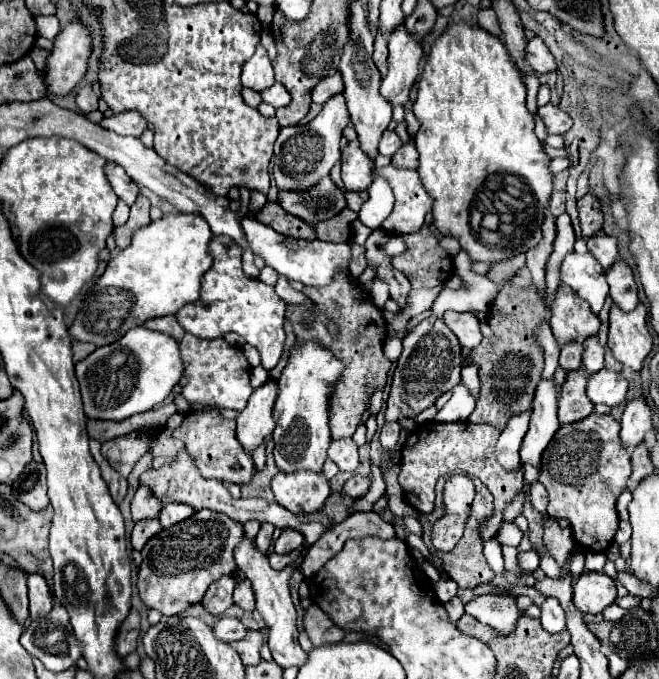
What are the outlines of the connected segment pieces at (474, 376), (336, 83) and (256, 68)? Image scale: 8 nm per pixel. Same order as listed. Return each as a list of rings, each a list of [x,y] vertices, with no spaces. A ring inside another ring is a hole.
[[[468,364],[466,368],[462,368],[462,384],[468,388],[474,400],[480,398],[480,378],[478,378],[478,368],[474,364]]]
[[[336,72],[334,76],[322,78],[318,82],[318,86],[312,90],[312,102],[316,104],[324,104],[332,94],[338,94],[344,90],[344,82],[342,82],[342,74]]]
[[[258,44],[254,56],[244,62],[242,86],[250,88],[250,90],[256,90],[256,92],[262,92],[264,88],[270,88],[274,82],[276,82],[274,80],[274,70],[272,70],[272,64],[268,60],[266,48],[262,44]]]

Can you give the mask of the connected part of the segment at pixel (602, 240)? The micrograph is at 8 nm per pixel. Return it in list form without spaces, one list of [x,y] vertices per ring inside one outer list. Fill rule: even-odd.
[[[598,232],[592,238],[588,238],[586,244],[588,244],[590,254],[602,264],[604,270],[608,270],[614,264],[614,260],[618,258],[618,246],[616,246],[616,238],[614,236]]]

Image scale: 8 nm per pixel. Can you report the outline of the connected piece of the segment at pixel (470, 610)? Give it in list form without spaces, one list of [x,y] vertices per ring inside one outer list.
[[[504,592],[504,594],[482,594],[472,598],[466,604],[466,614],[490,626],[496,634],[510,636],[516,628],[516,620],[522,614],[539,618],[541,613],[530,613],[528,610],[516,608],[516,596],[510,592]]]

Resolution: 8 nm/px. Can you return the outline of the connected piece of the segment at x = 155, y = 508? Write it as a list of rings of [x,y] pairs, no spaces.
[[[140,486],[134,494],[134,502],[132,502],[132,520],[140,522],[146,518],[158,518],[162,510],[162,502],[158,498],[154,498],[144,486]]]

